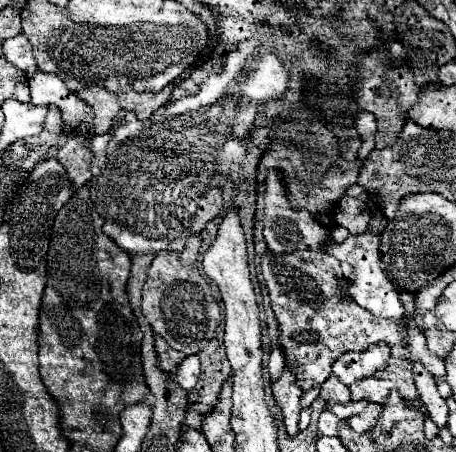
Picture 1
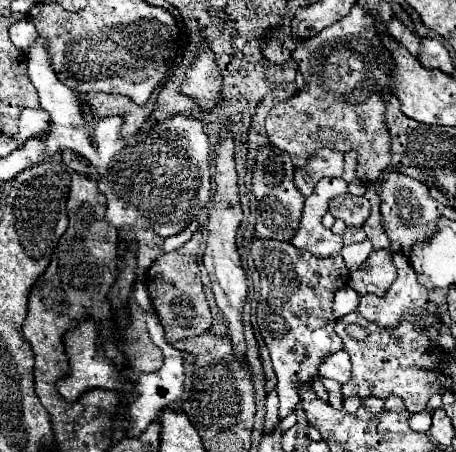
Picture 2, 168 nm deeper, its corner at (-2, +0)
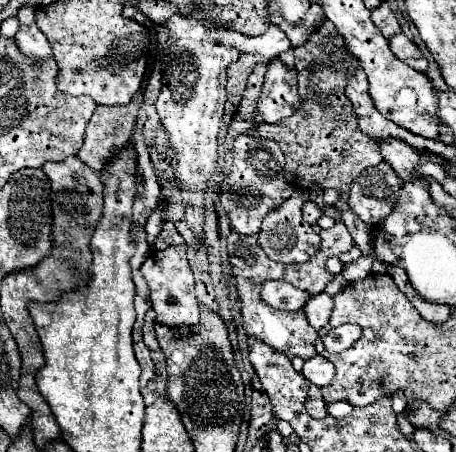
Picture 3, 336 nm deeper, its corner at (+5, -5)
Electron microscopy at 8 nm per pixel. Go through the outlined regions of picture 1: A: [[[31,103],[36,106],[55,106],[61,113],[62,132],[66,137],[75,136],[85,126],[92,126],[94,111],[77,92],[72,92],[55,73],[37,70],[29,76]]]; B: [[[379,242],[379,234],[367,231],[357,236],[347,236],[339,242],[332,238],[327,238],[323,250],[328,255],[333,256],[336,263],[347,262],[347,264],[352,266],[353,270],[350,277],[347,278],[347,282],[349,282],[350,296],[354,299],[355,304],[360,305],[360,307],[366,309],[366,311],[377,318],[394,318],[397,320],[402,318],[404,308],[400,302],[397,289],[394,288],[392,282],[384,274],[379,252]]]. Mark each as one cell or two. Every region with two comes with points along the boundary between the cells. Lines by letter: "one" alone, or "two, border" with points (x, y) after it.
A: one
B: one

